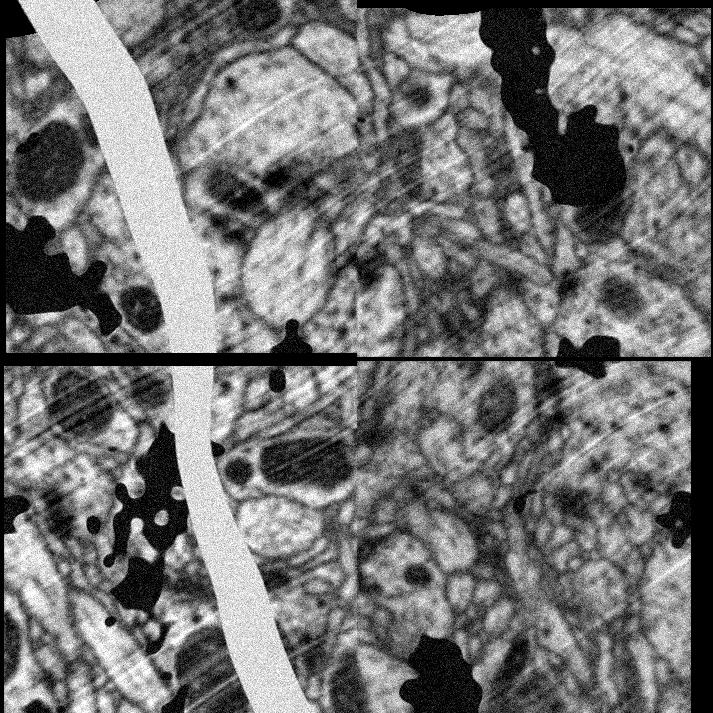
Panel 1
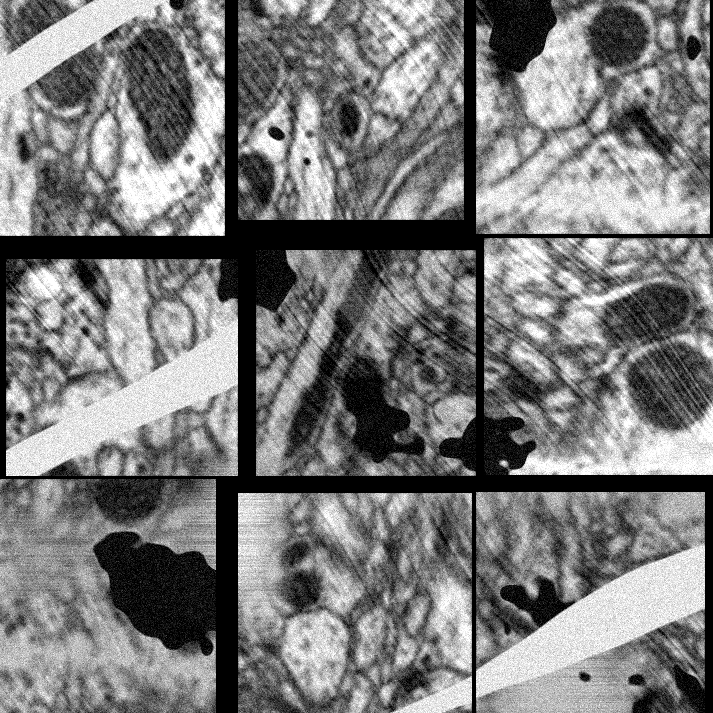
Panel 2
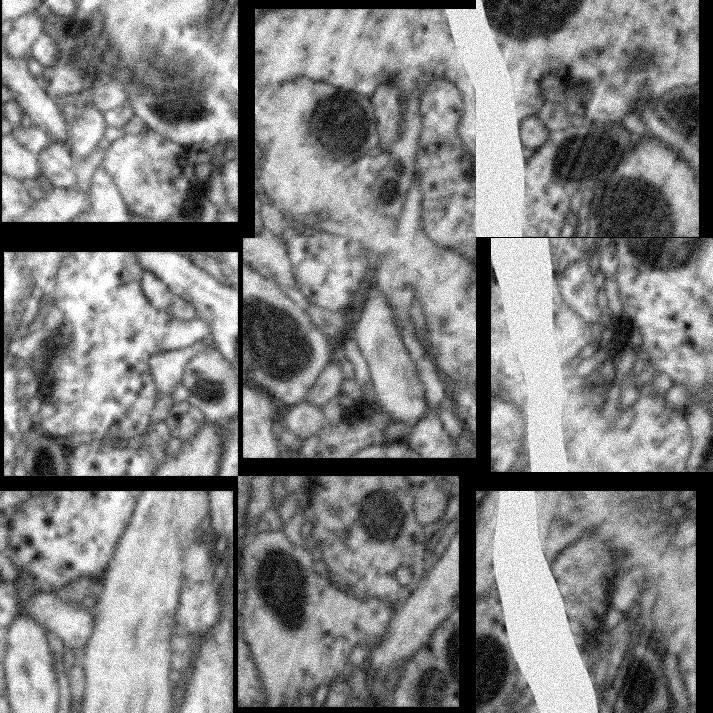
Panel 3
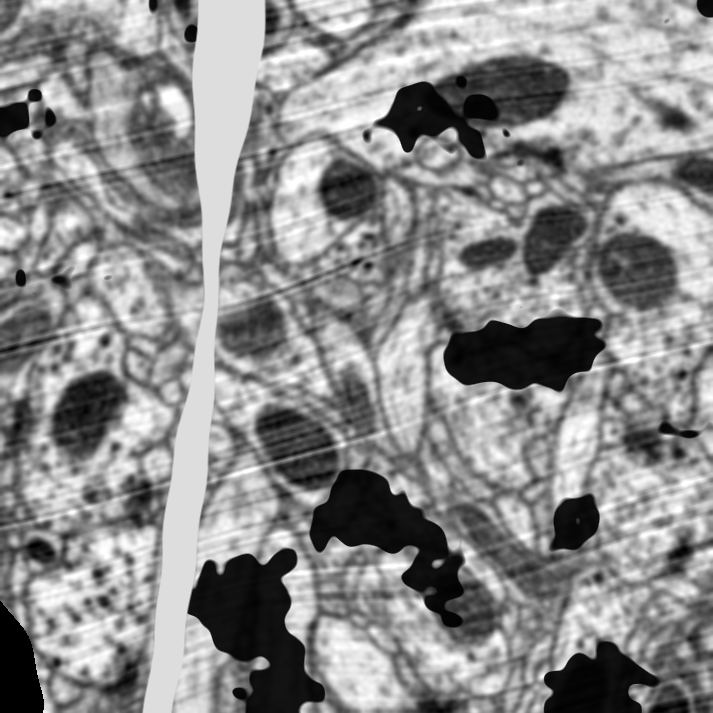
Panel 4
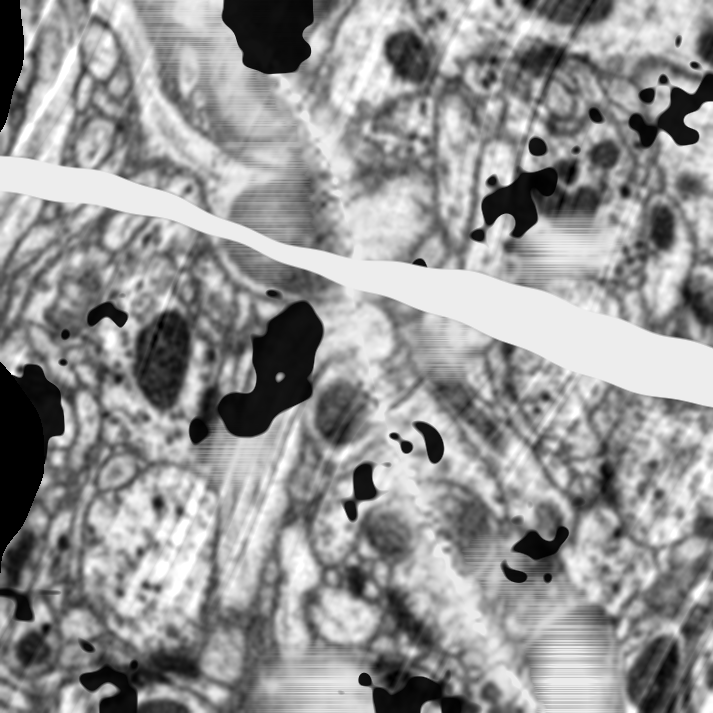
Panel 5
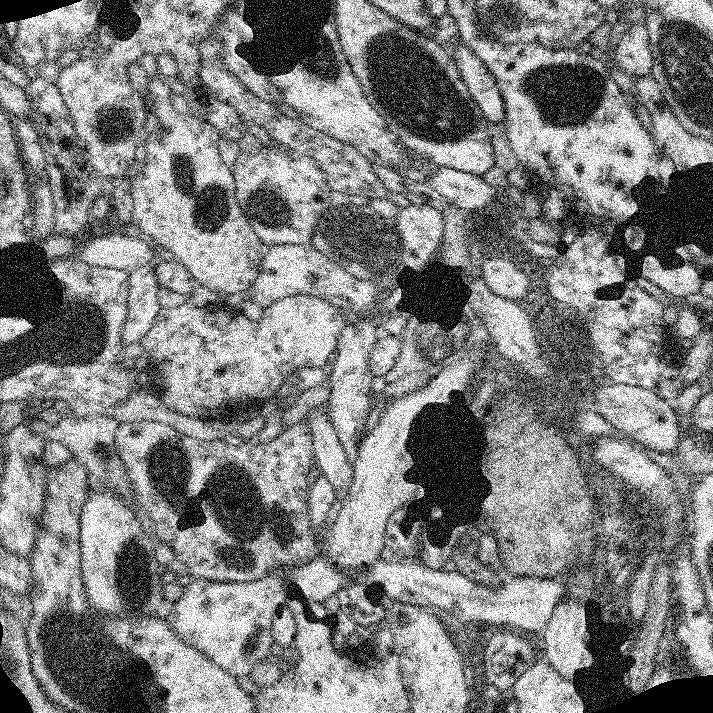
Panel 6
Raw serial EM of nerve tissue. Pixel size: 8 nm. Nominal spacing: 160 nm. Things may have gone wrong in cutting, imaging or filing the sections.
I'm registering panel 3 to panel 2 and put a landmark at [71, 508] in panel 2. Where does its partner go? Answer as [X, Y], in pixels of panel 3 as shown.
[35, 79]

